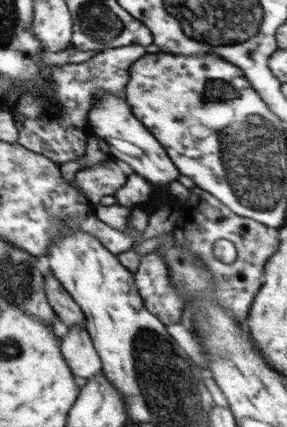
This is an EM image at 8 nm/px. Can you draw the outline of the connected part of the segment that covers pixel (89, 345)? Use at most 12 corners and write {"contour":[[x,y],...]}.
{"contour":[[71,325],[61,339],[76,377],[102,373],[103,361],[84,326]]}

